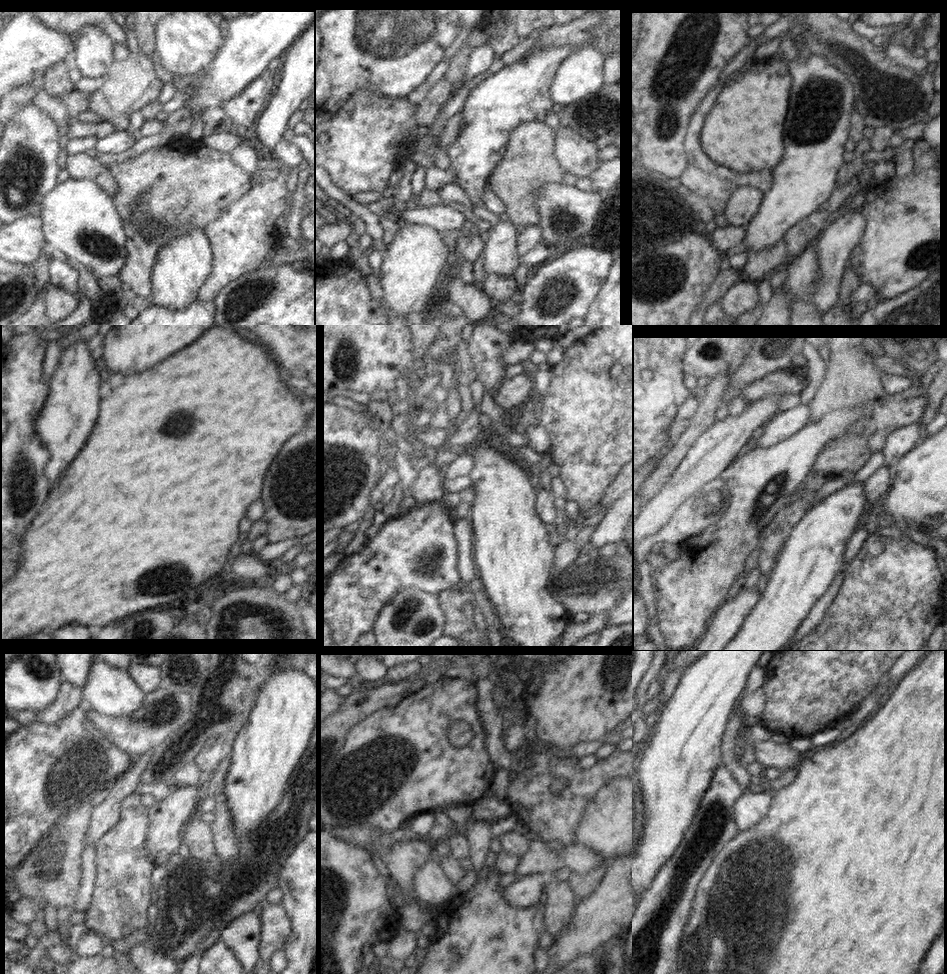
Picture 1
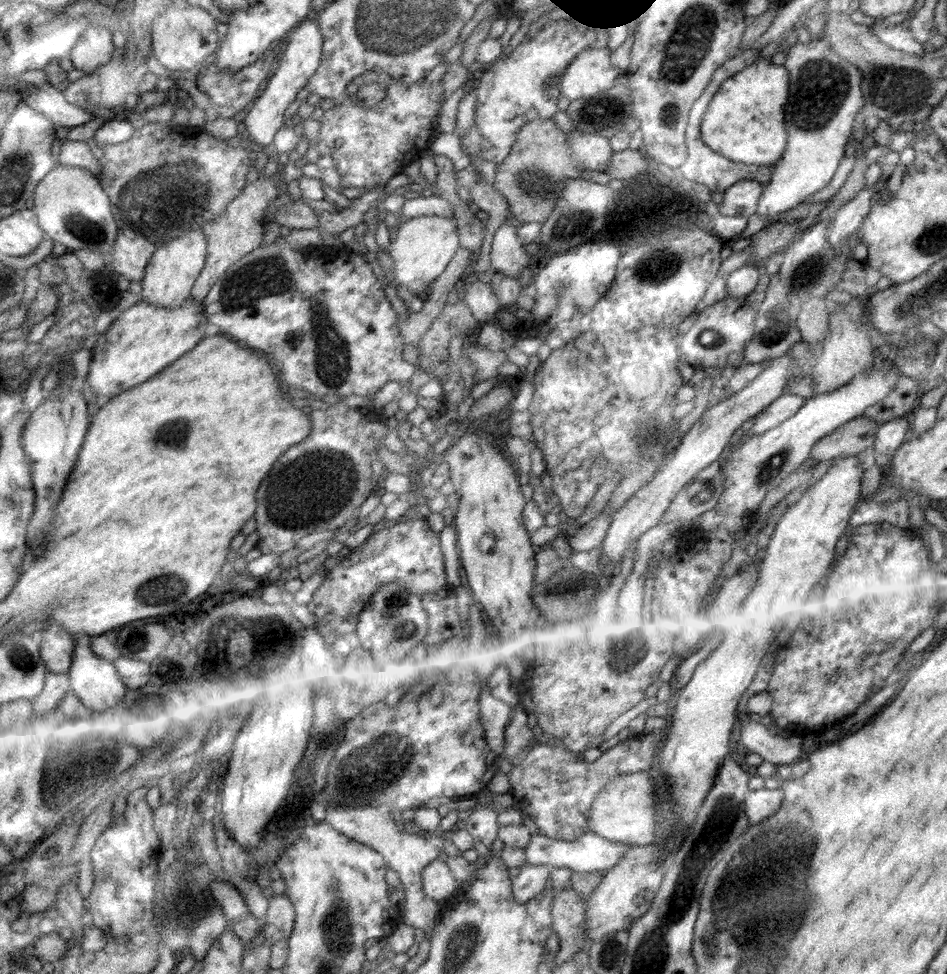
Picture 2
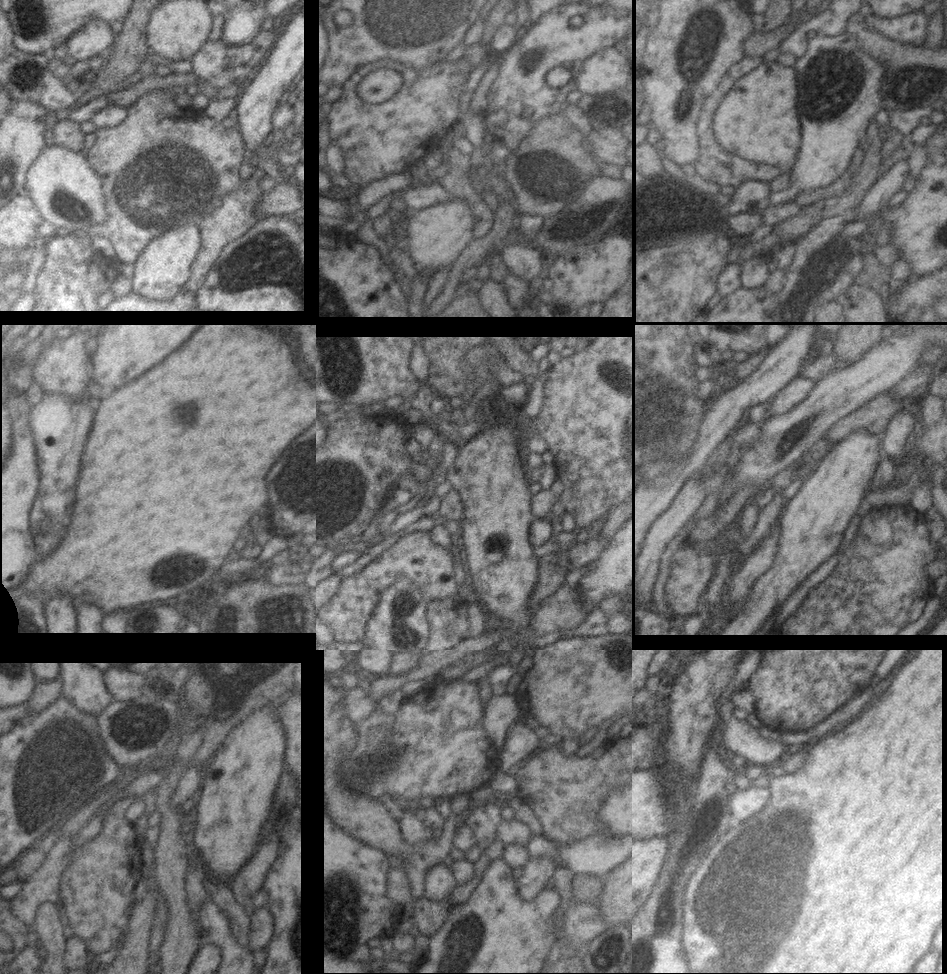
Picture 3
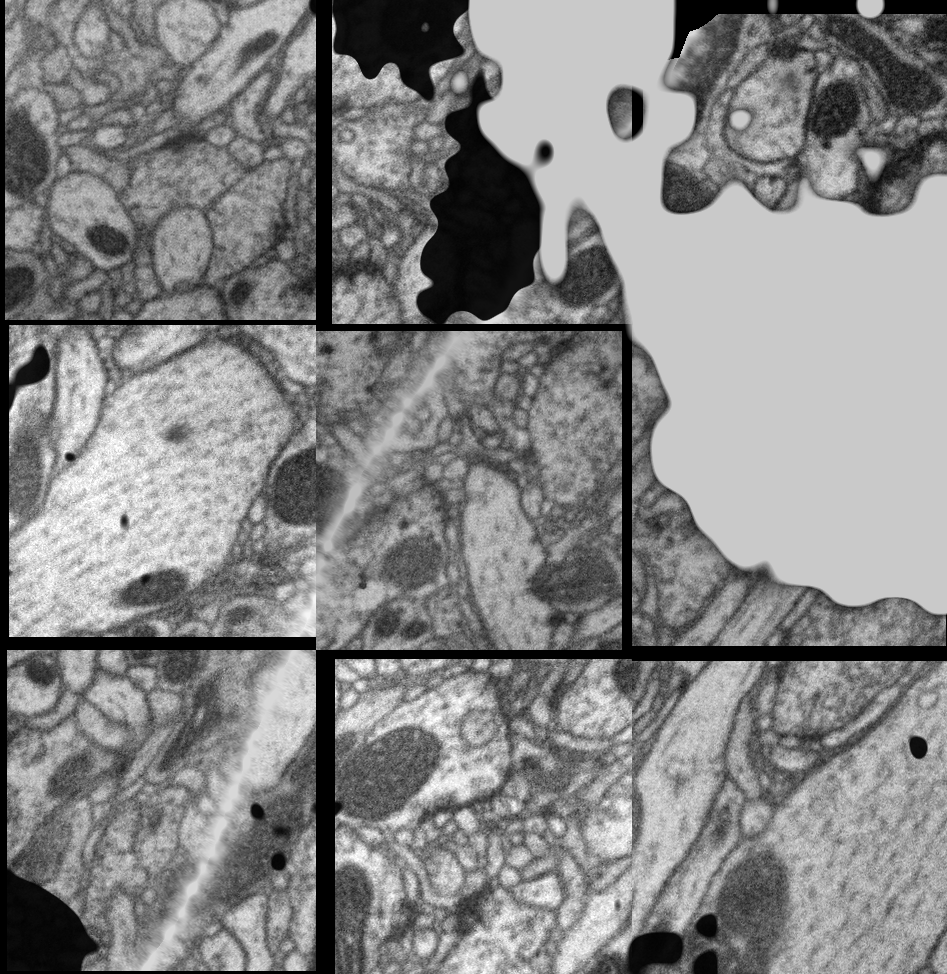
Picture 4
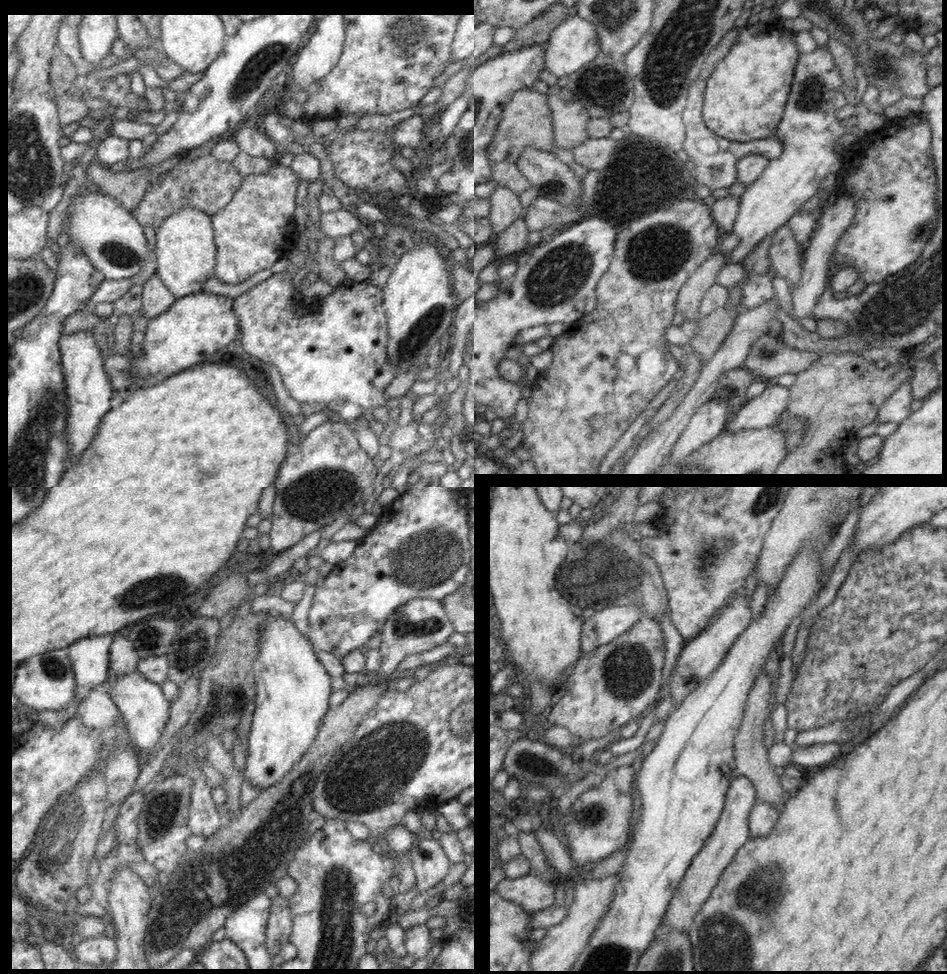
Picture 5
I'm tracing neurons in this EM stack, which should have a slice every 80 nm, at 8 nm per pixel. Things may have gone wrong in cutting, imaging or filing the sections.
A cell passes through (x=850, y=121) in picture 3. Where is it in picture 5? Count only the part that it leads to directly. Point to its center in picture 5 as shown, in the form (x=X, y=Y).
(x=808, y=130)

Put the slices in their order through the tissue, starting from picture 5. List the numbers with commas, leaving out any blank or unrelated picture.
5, 4, 1, 2, 3

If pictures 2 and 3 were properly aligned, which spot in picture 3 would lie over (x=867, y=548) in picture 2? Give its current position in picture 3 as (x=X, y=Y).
(x=877, y=531)

